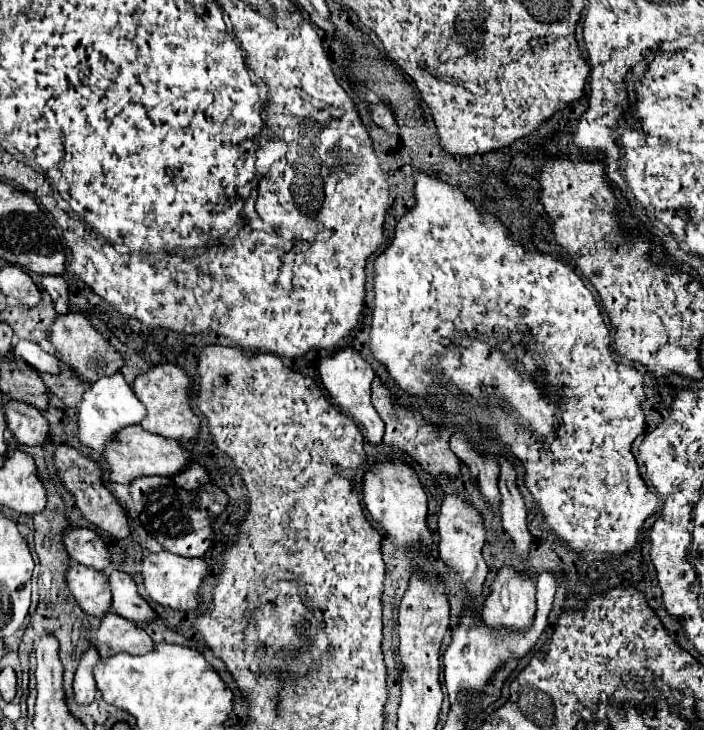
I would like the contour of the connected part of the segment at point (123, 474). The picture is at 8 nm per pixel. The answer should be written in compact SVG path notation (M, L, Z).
M131 425L131 427L121 429L107 441L107 445L101 453L101 459L109 467L109 481L127 485L135 477L141 477L141 475L171 477L171 475L179 473L191 461L191 453L183 451L175 439L165 439L161 435L143 431L139 425Z

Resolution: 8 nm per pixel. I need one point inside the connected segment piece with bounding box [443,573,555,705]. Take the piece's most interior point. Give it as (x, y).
(475, 655)

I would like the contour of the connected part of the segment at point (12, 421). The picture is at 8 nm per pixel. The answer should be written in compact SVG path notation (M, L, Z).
M9 399L9 401L3 401L3 415L17 443L41 445L45 441L49 427L37 407Z

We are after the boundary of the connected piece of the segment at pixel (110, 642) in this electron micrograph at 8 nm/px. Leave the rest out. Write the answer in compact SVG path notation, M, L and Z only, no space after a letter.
M105 613L99 627L89 627L89 645L97 649L101 659L121 651L139 655L153 649L153 641L141 625L127 621L115 613Z

